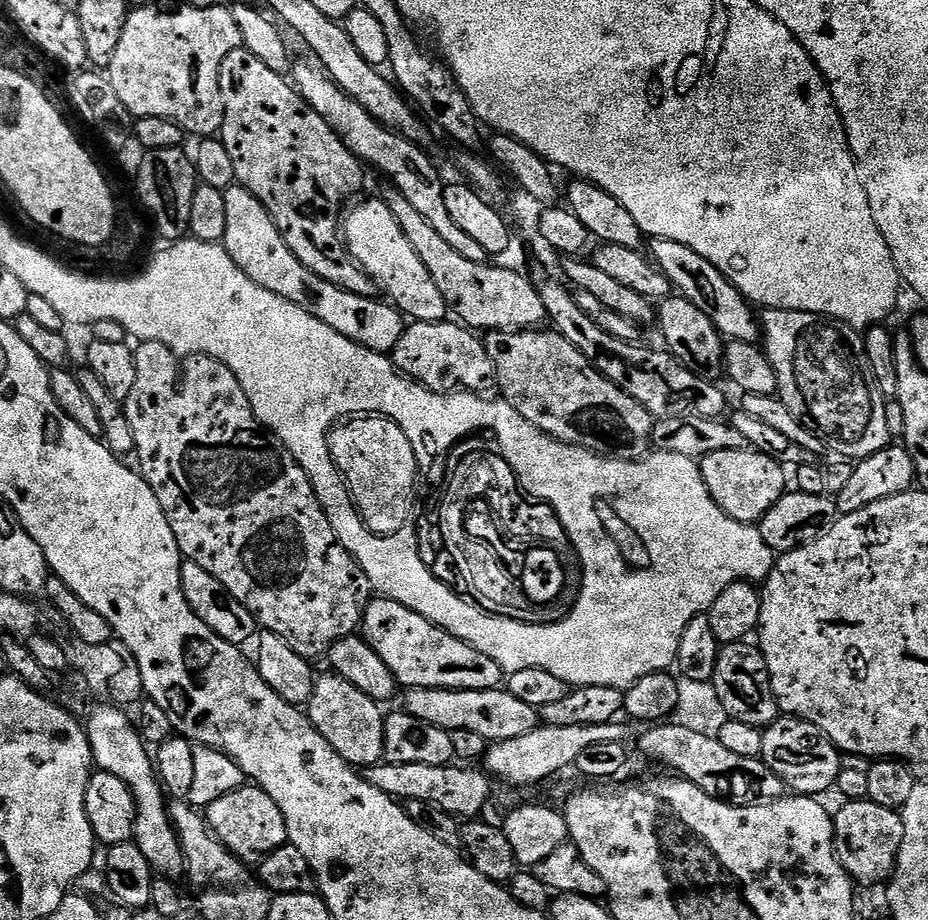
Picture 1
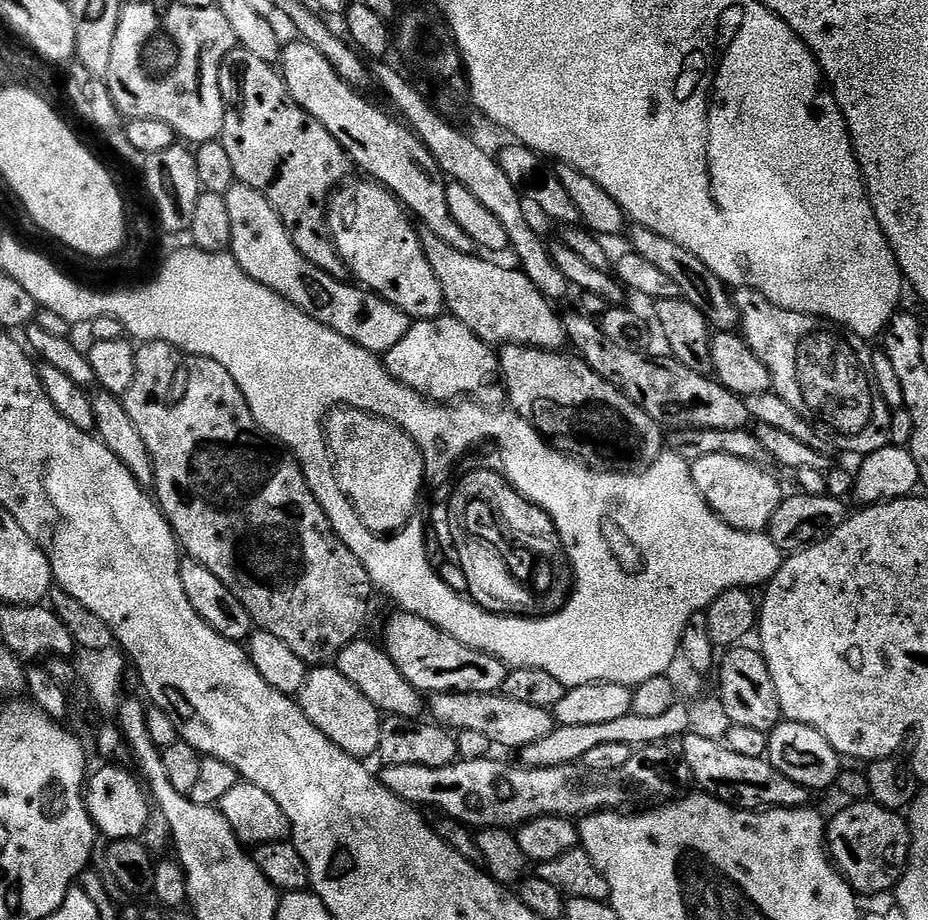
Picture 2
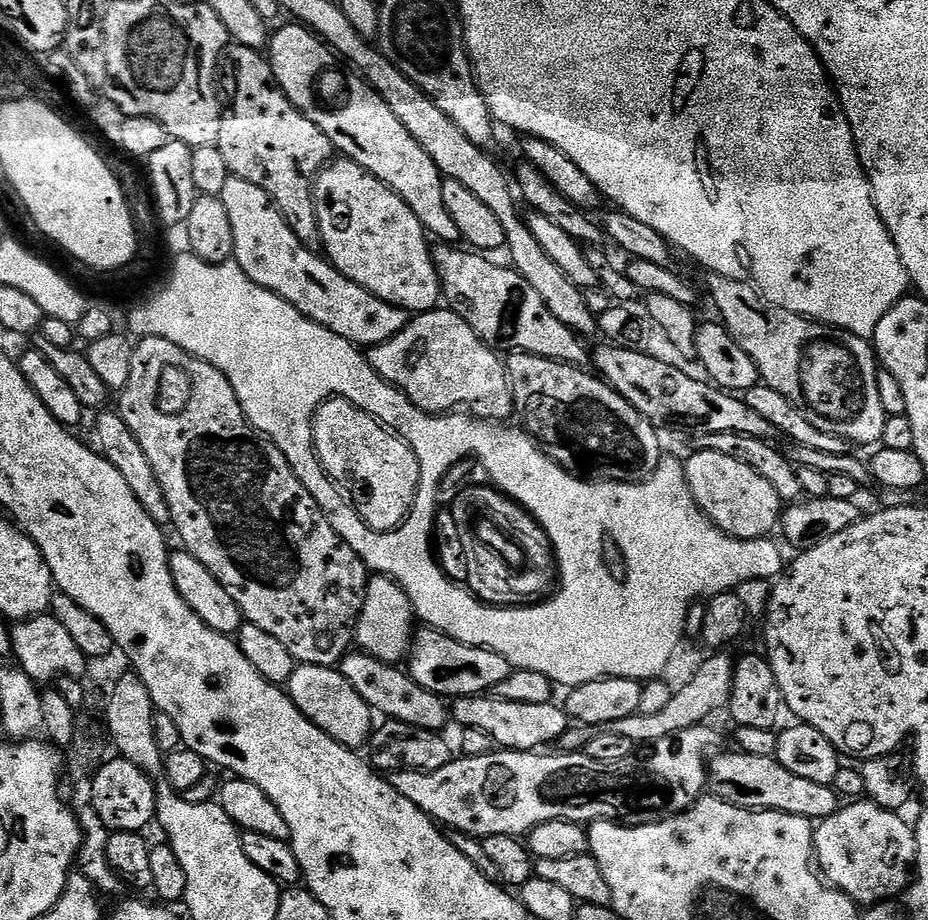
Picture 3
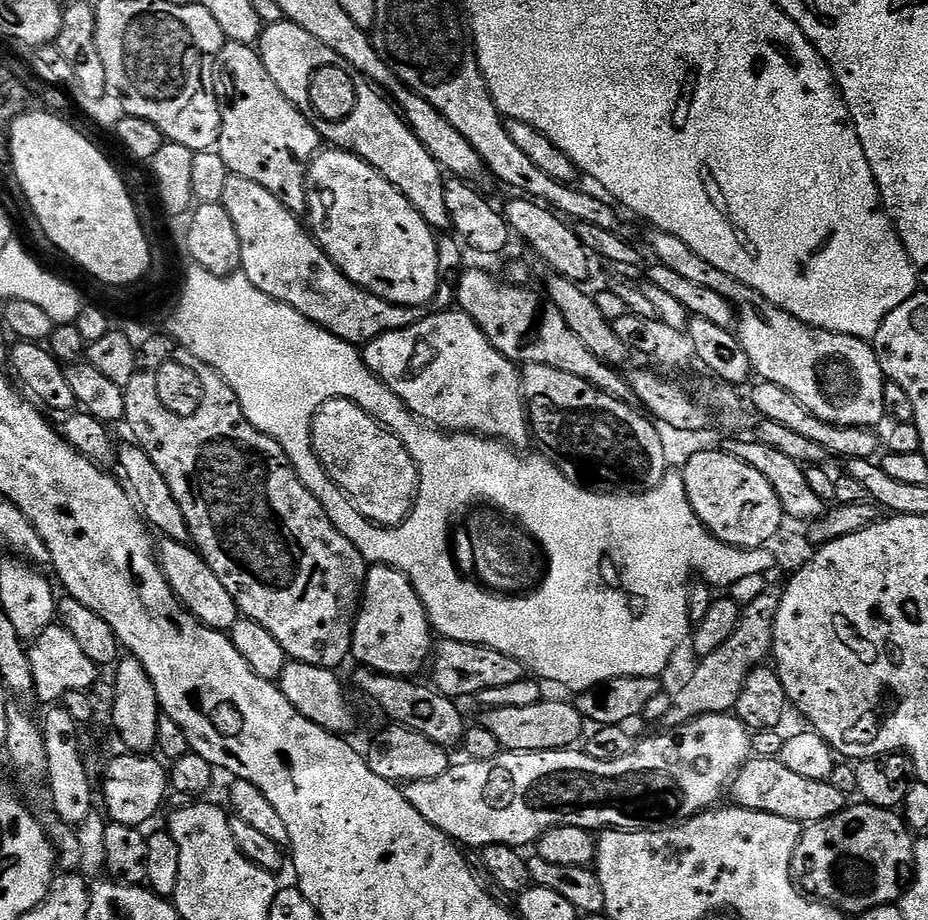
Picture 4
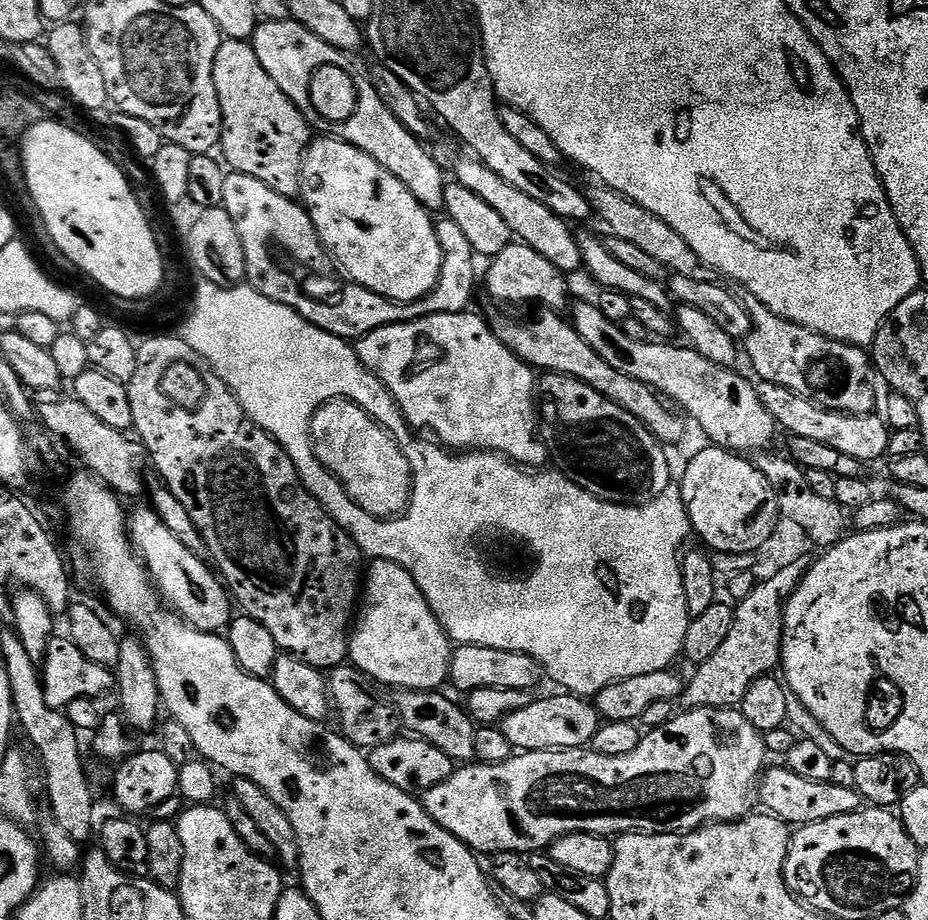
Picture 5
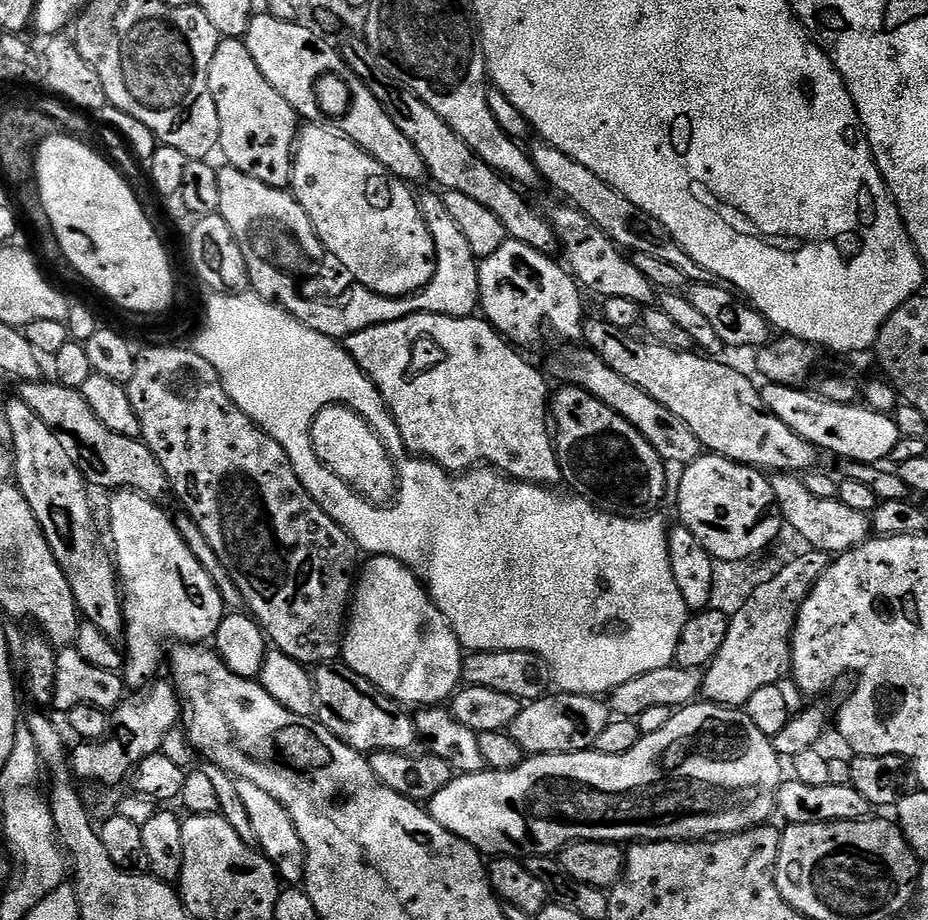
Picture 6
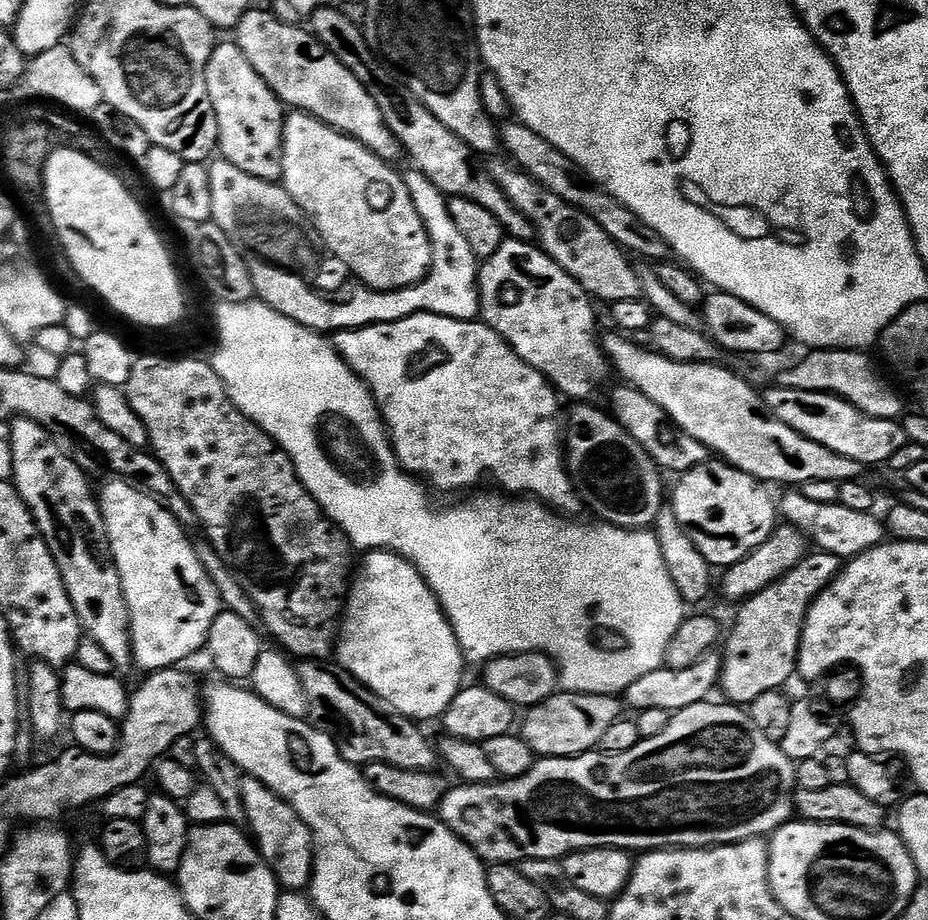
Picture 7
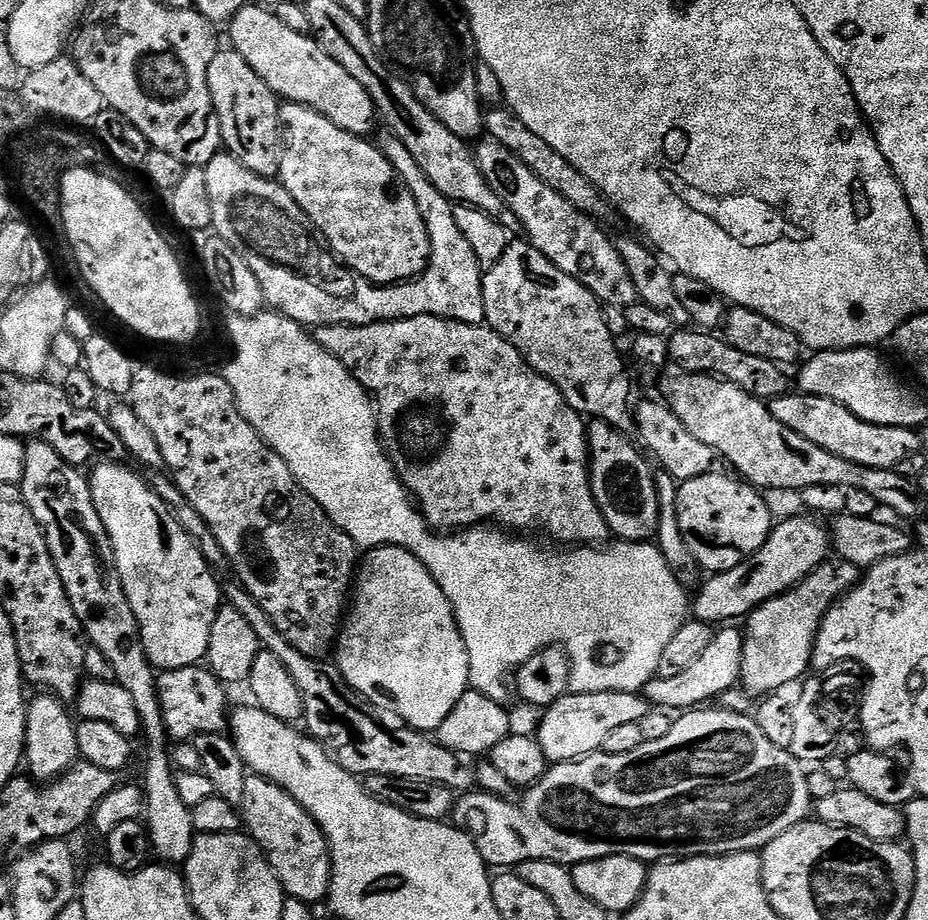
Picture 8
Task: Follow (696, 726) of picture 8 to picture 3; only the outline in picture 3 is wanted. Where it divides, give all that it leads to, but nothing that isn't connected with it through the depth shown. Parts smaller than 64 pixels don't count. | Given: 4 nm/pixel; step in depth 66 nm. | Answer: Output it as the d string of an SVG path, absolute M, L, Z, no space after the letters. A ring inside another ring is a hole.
M701 726L682 730L673 736L656 740L647 749L645 756L637 755L631 760L620 760L617 764L607 764L584 755L583 751L564 752L560 756L544 756L543 751L514 752L493 750L478 758L453 758L442 770L419 772L402 770L393 772L390 782L402 798L414 802L418 810L431 816L437 825L454 832L465 832L468 836L483 838L494 834L506 834L517 838L527 837L534 826L542 822L574 822L589 825L596 820L614 820L618 824L646 826L657 824L671 816L677 816L696 805L705 795L708 784L709 761L704 760L707 748L721 747L720 736L712 726Z

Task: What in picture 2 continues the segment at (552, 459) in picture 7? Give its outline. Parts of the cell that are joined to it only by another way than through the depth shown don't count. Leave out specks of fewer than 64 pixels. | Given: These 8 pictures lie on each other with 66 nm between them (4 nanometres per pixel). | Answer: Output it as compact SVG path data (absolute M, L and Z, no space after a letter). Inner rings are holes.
M451 314L415 321L409 327L406 338L402 338L394 350L383 353L382 359L394 379L433 402L479 397L476 395L487 384L495 380L497 383L500 371L497 353Z

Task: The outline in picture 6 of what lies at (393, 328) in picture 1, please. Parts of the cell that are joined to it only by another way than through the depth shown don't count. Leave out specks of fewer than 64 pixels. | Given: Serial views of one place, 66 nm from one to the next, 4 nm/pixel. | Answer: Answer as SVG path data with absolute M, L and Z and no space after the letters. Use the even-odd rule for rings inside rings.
M221 167L218 171L218 194L220 195L219 215L230 226L230 234L246 258L246 270L251 291L262 297L267 304L276 304L300 320L310 330L331 336L340 342L346 336L353 336L370 326L382 326L386 322L398 322L419 312L429 312L439 316L462 318L472 316L480 303L480 269L478 257L470 250L470 242L458 230L454 218L444 208L443 195L428 192L419 197L420 213L424 215L426 226L434 238L438 255L436 269L430 282L419 292L410 296L393 298L379 296L366 286L352 282L341 292L328 292L319 296L319 262L321 253L308 252L300 240L316 240L316 231L302 206L292 196L291 191L271 188L258 178L250 178L237 168Z

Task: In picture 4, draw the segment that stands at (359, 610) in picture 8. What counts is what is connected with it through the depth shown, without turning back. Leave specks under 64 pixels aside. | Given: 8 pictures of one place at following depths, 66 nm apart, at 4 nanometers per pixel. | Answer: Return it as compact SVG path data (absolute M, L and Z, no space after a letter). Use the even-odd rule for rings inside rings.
M378 564L368 569L364 580L364 594L360 611L356 613L356 625L352 635L352 656L357 665L372 668L382 674L391 676L419 677L419 672L429 667L434 655L434 629L428 620L423 602L418 598L414 586L397 568L388 568Z

